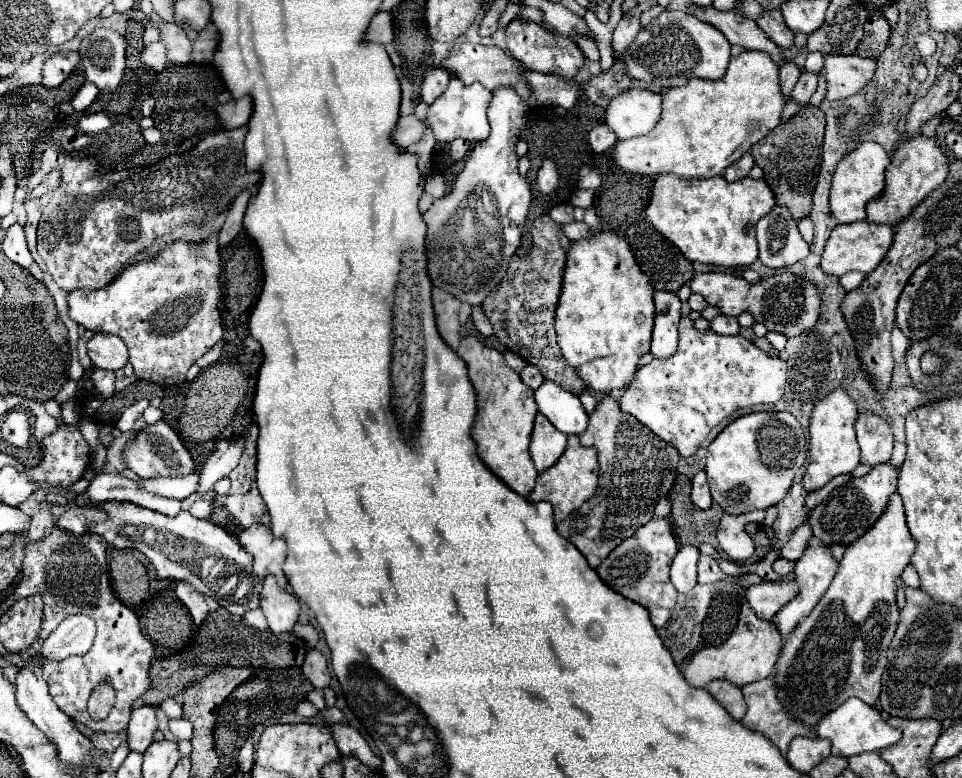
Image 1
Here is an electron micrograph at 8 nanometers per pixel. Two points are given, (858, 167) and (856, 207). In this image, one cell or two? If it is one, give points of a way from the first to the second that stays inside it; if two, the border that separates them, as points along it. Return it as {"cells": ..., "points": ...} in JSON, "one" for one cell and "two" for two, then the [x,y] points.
{"cells":"one","points":[[862,175],[862,197]]}

